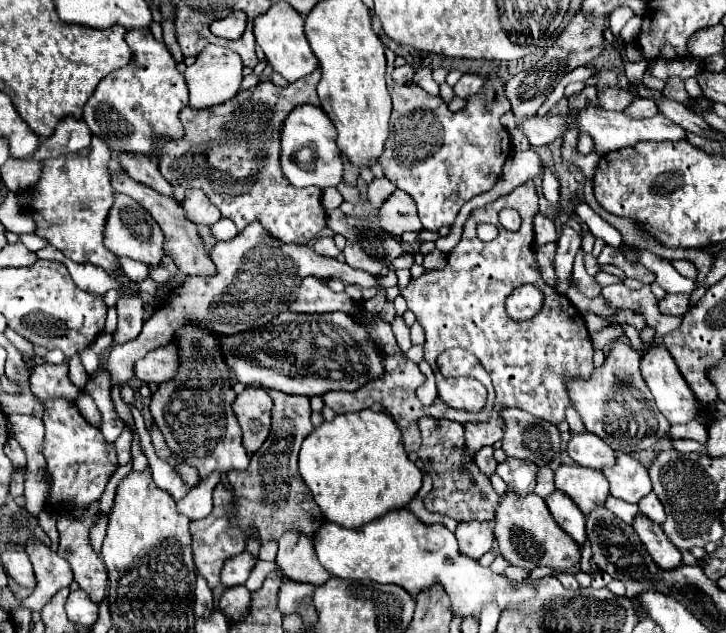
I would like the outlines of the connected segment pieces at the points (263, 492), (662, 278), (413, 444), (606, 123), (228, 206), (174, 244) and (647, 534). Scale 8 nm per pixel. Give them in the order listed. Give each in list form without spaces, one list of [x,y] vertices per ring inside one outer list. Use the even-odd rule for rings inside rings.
[[[269,391],[269,393],[271,393],[273,403],[275,403],[273,427],[271,427],[269,437],[259,447],[259,451],[255,451],[251,455],[251,463],[243,473],[229,473],[227,475],[229,487],[233,491],[233,513],[229,513],[229,521],[231,521],[231,525],[241,529],[241,533],[245,535],[245,543],[247,543],[247,539],[257,539],[259,543],[277,541],[285,531],[301,533],[313,541],[315,531],[325,523],[325,517],[323,517],[319,505],[313,501],[311,491],[307,489],[307,485],[305,485],[305,481],[297,469],[297,453],[301,447],[301,441],[307,437],[309,429],[313,427],[311,419],[309,419],[311,417],[309,397],[287,395],[287,393],[279,393],[279,391]]]
[[[641,251],[639,263],[645,265],[647,269],[651,269],[655,273],[655,281],[667,291],[667,293],[693,293],[695,291],[695,281],[683,277],[681,273],[677,273],[667,261],[663,261],[661,257],[649,253],[649,251]]]
[[[403,355],[401,357],[385,357],[385,377],[381,377],[379,381],[371,381],[371,385],[365,385],[363,389],[359,391],[353,391],[353,393],[325,393],[323,395],[323,401],[325,405],[329,405],[335,413],[347,413],[347,411],[361,411],[361,409],[367,409],[371,407],[373,403],[381,403],[393,417],[393,421],[399,425],[401,433],[403,433],[403,441],[405,441],[405,451],[407,453],[413,453],[419,449],[419,427],[417,427],[417,419],[423,417],[423,415],[431,415],[431,417],[437,417],[437,419],[449,419],[449,421],[459,421],[459,423],[483,423],[485,421],[485,415],[481,413],[465,413],[465,411],[453,411],[451,407],[447,407],[445,403],[441,401],[435,401],[433,405],[423,405],[417,395],[415,395],[415,389],[425,381],[425,375],[419,371],[417,363],[413,361],[407,361]]]
[[[585,107],[579,111],[579,131],[589,133],[595,141],[595,153],[605,155],[613,149],[621,147],[631,147],[639,141],[681,141],[687,139],[687,131],[681,125],[675,125],[671,119],[667,119],[663,113],[657,113],[655,117],[649,119],[629,119],[621,111],[607,111],[601,107]]]
[[[315,69],[311,75],[287,87],[269,85],[269,89],[261,89],[257,83],[247,99],[241,99],[239,91],[231,101],[215,107],[183,107],[179,117],[185,127],[185,137],[163,149],[163,161],[157,163],[159,171],[171,185],[205,191],[219,207],[221,215],[231,219],[239,231],[245,229],[247,223],[259,219],[277,239],[307,245],[323,231],[327,215],[321,205],[319,187],[297,189],[279,173],[279,123],[283,123],[283,117],[287,117],[295,105],[319,105],[315,91],[319,79],[321,71]],[[249,99],[257,109],[249,109]]]
[[[115,157],[111,159],[111,169],[115,169],[115,189],[119,189],[119,193],[125,193],[125,195],[133,197],[161,225],[161,229],[165,233],[165,251],[175,259],[175,263],[179,267],[179,275],[211,275],[211,273],[215,273],[215,265],[211,263],[207,251],[203,249],[197,227],[195,227],[195,223],[187,221],[187,217],[183,213],[183,207],[175,199],[163,197],[163,195],[155,193],[153,189],[147,189],[145,185],[139,185],[137,181],[131,181],[127,173],[121,173],[121,165]]]
[[[639,513],[633,529],[661,571],[675,571],[681,567],[681,553],[675,549],[675,545],[671,545],[671,541],[667,541],[661,525],[649,521]]]

